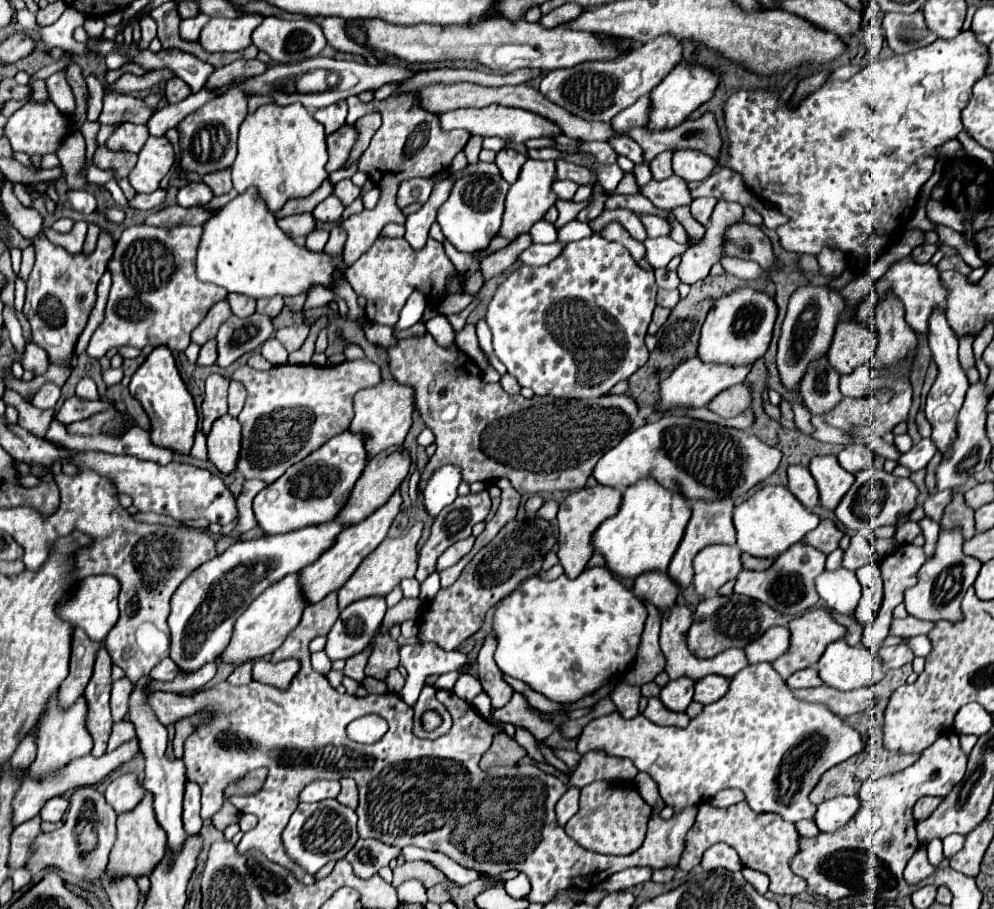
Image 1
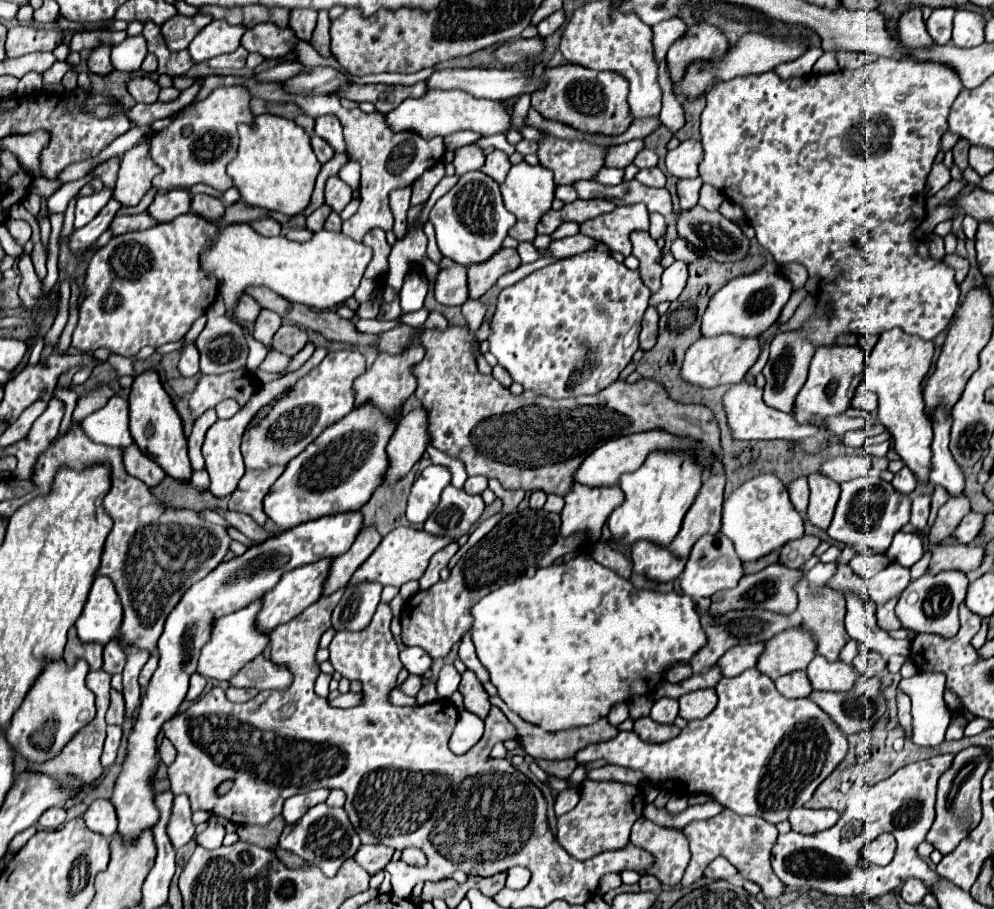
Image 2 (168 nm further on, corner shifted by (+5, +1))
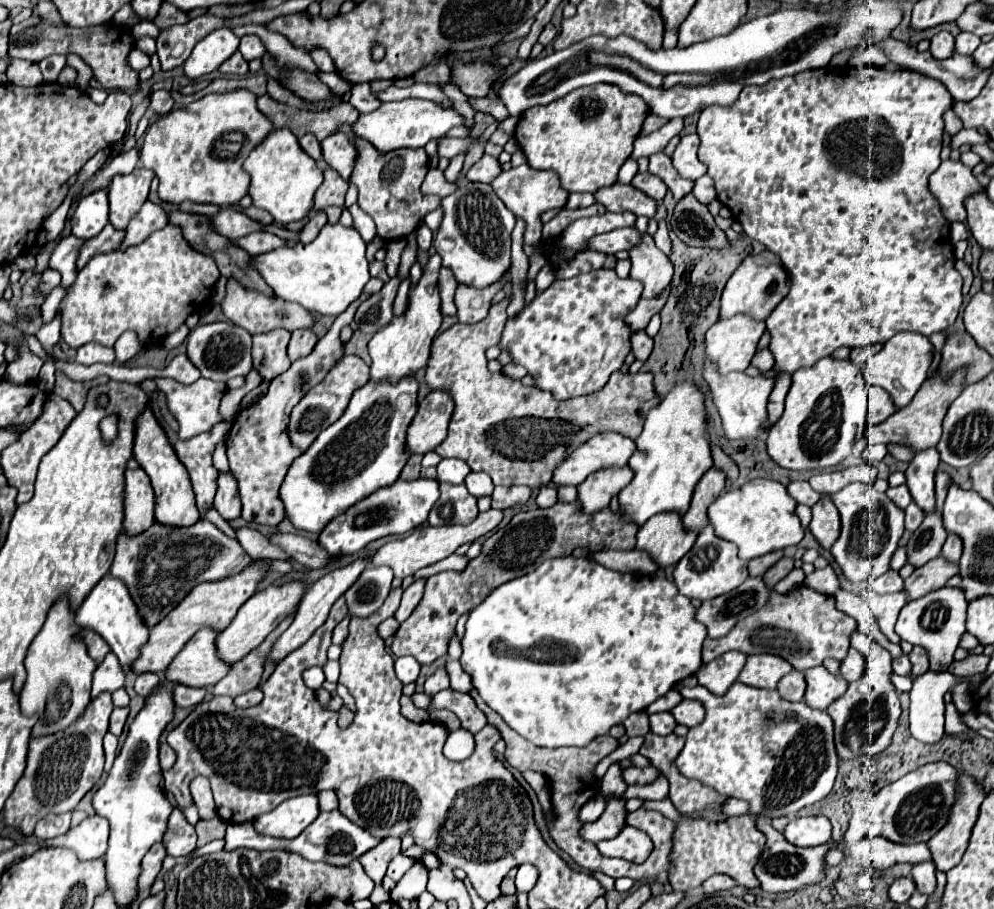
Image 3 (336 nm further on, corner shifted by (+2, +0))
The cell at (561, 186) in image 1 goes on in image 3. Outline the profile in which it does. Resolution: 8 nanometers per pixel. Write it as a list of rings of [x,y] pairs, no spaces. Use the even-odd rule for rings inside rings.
[[[569,193],[567,199],[567,209],[577,209],[577,207],[589,207],[595,203],[595,197],[591,193]]]

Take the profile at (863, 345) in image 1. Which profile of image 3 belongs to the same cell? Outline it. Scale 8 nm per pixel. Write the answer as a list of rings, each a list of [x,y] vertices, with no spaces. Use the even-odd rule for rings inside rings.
[[[825,357],[811,369],[797,369],[787,393],[783,417],[769,429],[767,451],[785,469],[825,469],[835,467],[851,455],[853,445],[867,429],[867,395],[861,367],[849,359]]]

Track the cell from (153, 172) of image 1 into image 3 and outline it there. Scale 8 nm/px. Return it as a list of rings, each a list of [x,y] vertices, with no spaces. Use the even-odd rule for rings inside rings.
[[[141,169],[129,175],[115,175],[109,189],[109,221],[117,229],[125,229],[131,217],[141,209],[149,195],[149,185],[155,173]]]

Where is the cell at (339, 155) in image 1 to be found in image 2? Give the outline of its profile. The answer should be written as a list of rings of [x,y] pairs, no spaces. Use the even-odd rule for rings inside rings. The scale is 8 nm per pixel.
[[[312,134],[312,136],[310,136],[310,144],[312,144],[312,150],[314,150],[314,154],[316,154],[316,158],[318,158],[320,164],[328,162],[328,160],[334,156],[334,150],[332,150],[324,140],[320,140],[320,136]]]

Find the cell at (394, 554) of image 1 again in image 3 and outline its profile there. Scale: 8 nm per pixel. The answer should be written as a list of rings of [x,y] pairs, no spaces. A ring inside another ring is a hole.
[[[489,509],[485,513],[479,513],[477,519],[469,525],[445,525],[445,527],[431,527],[431,525],[421,525],[417,529],[413,529],[409,535],[401,537],[401,539],[395,539],[395,541],[389,541],[385,543],[371,559],[371,565],[373,567],[381,567],[381,565],[387,565],[393,569],[395,577],[397,579],[405,579],[409,575],[415,575],[419,569],[427,567],[427,565],[433,565],[445,557],[449,557],[459,545],[463,543],[473,543],[477,537],[489,533],[493,527],[499,525],[503,513],[501,511],[495,511],[495,509]]]

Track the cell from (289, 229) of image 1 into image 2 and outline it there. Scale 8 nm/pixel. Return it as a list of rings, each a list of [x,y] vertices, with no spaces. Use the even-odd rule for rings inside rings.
[[[260,218],[260,220],[248,222],[248,224],[252,224],[252,228],[256,228],[256,232],[260,232],[262,236],[278,236],[280,234],[280,224],[270,218]]]

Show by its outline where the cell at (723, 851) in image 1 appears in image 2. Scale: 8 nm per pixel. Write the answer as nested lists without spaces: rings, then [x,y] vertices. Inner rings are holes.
[[[716,858],[704,872],[704,876],[708,880],[730,880],[732,876],[736,876],[736,868],[724,860],[724,858]]]

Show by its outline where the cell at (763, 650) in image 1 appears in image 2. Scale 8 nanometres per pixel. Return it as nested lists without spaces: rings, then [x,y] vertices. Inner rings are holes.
[[[764,642],[762,644],[746,644],[746,646],[736,646],[730,648],[728,652],[724,652],[724,656],[716,662],[716,666],[720,668],[720,674],[724,678],[734,678],[738,674],[742,674],[748,668],[756,666],[756,660],[760,656],[760,652],[764,650]]]

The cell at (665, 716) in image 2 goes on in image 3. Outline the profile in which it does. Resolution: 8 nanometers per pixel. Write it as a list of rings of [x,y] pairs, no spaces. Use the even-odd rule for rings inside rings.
[[[667,711],[653,713],[649,717],[649,721],[651,721],[651,731],[657,733],[657,735],[669,735],[669,733],[673,733],[673,729],[677,725],[675,723],[675,717],[671,713],[667,713]]]

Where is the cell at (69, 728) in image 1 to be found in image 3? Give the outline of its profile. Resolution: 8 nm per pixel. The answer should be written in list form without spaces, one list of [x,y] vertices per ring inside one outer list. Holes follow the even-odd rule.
[[[61,597],[53,605],[41,633],[33,639],[27,651],[27,681],[19,695],[19,705],[25,717],[39,715],[31,737],[43,737],[67,729],[85,713],[87,705],[91,703],[91,677],[97,669],[97,663],[87,655],[85,645],[75,639],[77,631],[79,627],[73,625],[73,613],[69,611],[67,599]]]

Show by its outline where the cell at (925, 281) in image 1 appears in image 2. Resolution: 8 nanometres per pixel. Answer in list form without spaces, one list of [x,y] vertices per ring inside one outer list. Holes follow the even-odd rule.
[[[878,58],[872,64],[858,70],[838,70],[830,74],[806,74],[782,80],[776,72],[766,72],[760,76],[742,76],[730,82],[716,84],[706,94],[706,108],[700,116],[700,136],[704,158],[700,162],[700,178],[716,186],[730,202],[738,204],[744,210],[746,222],[756,230],[756,240],[774,256],[778,264],[798,262],[806,266],[808,278],[818,278],[812,290],[806,288],[808,296],[814,298],[814,312],[804,320],[802,330],[808,336],[808,342],[814,348],[834,346],[840,334],[856,336],[880,336],[886,330],[900,328],[906,334],[916,334],[924,340],[934,340],[952,320],[960,288],[954,278],[954,270],[942,260],[934,260],[922,238],[916,238],[914,232],[926,218],[926,176],[932,168],[936,154],[940,152],[940,138],[948,130],[948,110],[956,96],[960,94],[962,84],[956,72],[944,64],[916,62],[916,60],[892,60]]]

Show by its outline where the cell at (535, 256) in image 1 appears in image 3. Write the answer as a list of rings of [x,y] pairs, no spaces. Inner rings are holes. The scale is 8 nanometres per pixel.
[[[617,229],[617,231],[609,231],[609,233],[601,233],[601,235],[593,235],[587,241],[587,249],[589,251],[601,251],[601,253],[617,253],[623,249],[631,249],[633,245],[639,243],[641,233],[637,229]]]

